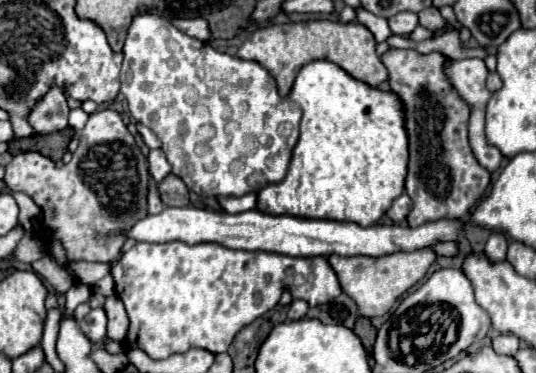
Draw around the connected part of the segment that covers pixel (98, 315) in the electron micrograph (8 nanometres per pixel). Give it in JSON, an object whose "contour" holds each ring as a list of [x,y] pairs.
{"contour":[[[92,309],[88,313],[88,317],[84,317],[80,321],[80,329],[84,331],[84,335],[92,343],[102,341],[106,337],[106,313],[104,313],[104,309]]]}

